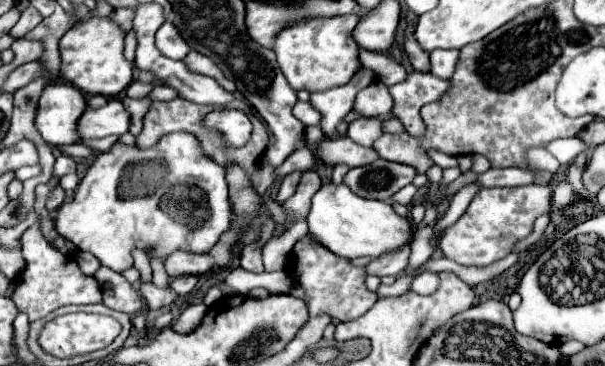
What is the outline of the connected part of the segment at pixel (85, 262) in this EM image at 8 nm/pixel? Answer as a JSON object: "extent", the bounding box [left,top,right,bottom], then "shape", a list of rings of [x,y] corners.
{"extent":[76,251,100,275],"shape":[[[78,251],[76,253],[76,263],[78,263],[78,267],[80,267],[80,271],[84,273],[84,275],[94,275],[96,271],[98,271],[98,267],[100,267],[100,261],[92,255],[92,253],[84,253],[84,251]]]}

